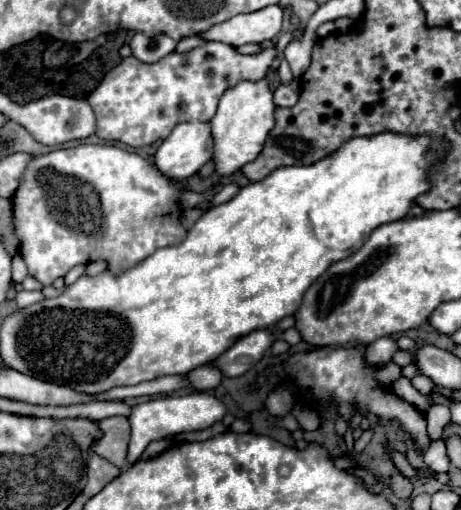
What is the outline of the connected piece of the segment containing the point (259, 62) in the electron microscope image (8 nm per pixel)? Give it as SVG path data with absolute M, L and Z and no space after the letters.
M214 41L186 53L174 51L156 63L140 63L130 55L108 71L94 93L88 95L96 115L96 135L104 141L144 147L166 139L178 123L208 123L228 89L240 81L260 81L266 77L274 55L276 49L264 49L260 55L242 55L236 47Z

